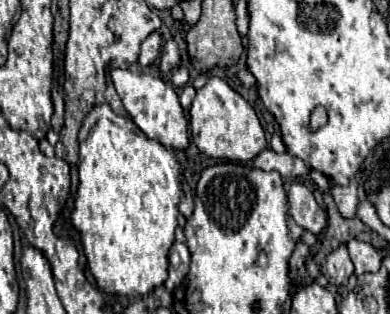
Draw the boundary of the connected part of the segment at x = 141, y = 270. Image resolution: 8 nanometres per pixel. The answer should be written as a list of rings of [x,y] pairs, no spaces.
[[[100,104],[94,106],[88,116],[84,118],[84,124],[80,128],[78,134],[78,142],[80,142],[80,162],[78,162],[78,174],[80,174],[80,186],[78,186],[78,196],[74,202],[74,210],[70,212],[70,224],[72,228],[78,232],[78,238],[82,242],[86,260],[88,260],[89,271],[94,274],[96,284],[102,292],[106,294],[116,294],[116,296],[142,296],[152,292],[154,288],[162,286],[168,278],[168,250],[174,244],[174,230],[178,226],[178,202],[180,202],[180,184],[182,184],[182,170],[178,160],[174,158],[174,152],[166,146],[162,146],[160,142],[148,138],[128,116],[120,116],[116,114],[108,104]]]

